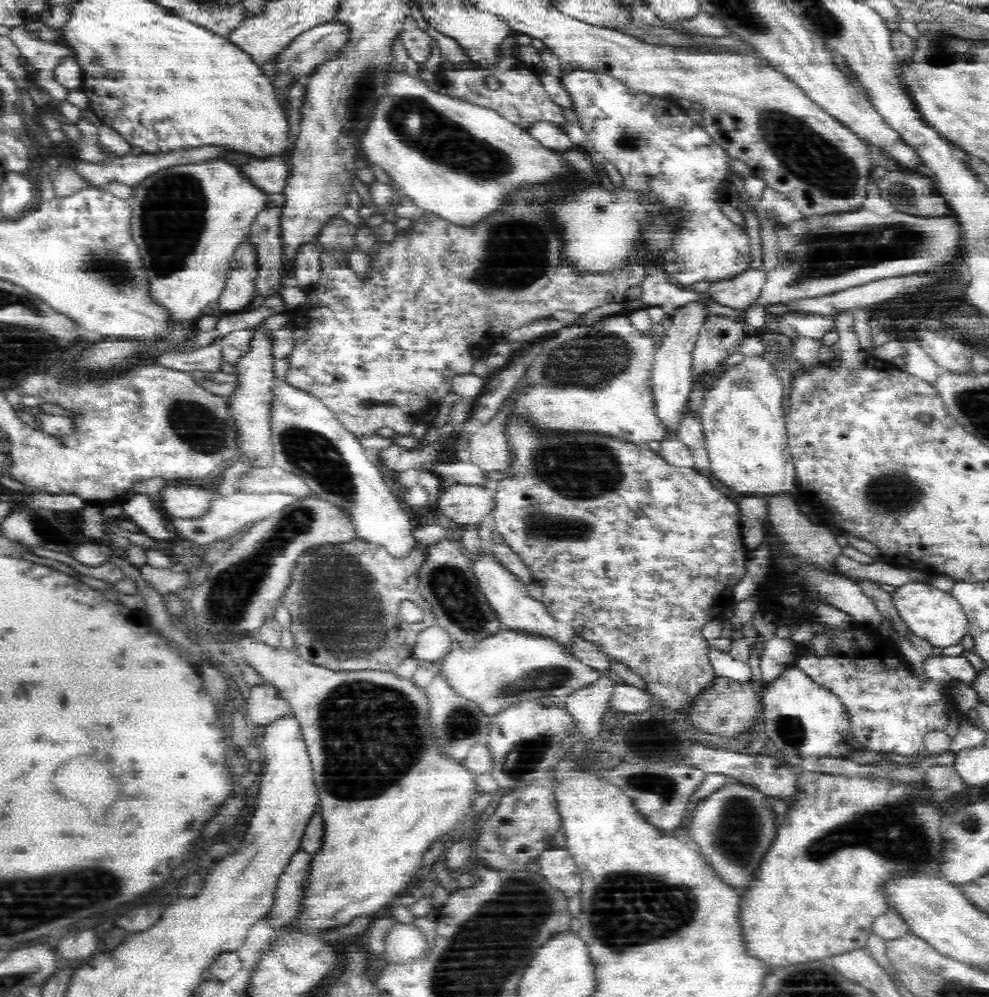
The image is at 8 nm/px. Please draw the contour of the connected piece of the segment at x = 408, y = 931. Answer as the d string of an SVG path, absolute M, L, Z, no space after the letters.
M413 923L394 924L384 936L384 955L388 962L409 963L426 948L424 933Z

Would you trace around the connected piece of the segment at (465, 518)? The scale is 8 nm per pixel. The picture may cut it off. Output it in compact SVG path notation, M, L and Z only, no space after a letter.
M455 484L443 490L438 509L446 518L465 527L491 522L496 508L496 491Z

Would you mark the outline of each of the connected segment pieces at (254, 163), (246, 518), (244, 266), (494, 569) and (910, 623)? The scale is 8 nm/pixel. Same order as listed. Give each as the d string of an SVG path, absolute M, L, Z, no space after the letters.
M251 160L238 167L238 171L246 177L248 183L262 191L265 195L280 194L286 184L288 166L285 160Z
M236 491L227 497L218 497L216 493L214 508L212 508L210 516L206 516L204 520L196 520L194 522L190 520L188 522L174 520L175 532L181 538L188 538L197 546L205 548L205 546L211 545L214 541L234 536L234 534L243 531L260 520L269 518L272 514L284 510L284 508L290 508L296 502L300 502L300 498L290 493L248 493Z
M242 243L231 258L231 269L218 298L222 314L238 314L250 308L256 291L256 257L250 243Z
M488 553L483 559L475 559L472 562L480 592L484 595L489 610L496 615L495 620L498 624L504 626L508 632L526 635L532 639L544 639L544 642L556 643L556 647L560 647L561 650L568 650L570 636L576 634L568 624L557 622L539 600L528 596L525 585L490 558Z
M913 582L895 588L890 594L892 606L905 623L910 633L918 638L928 640L933 647L948 648L960 644L962 638L969 633L968 622L960 603L948 592L933 587L931 584Z

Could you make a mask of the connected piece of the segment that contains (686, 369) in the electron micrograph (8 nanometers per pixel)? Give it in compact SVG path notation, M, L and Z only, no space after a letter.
M692 303L680 307L673 318L665 323L666 338L661 347L656 349L655 359L650 374L649 390L652 391L652 412L656 415L656 422L664 427L667 438L678 439L679 428L687 417L689 394L692 392L692 379L690 379L690 368L692 368L692 349L703 327L704 316L707 312L700 303Z

